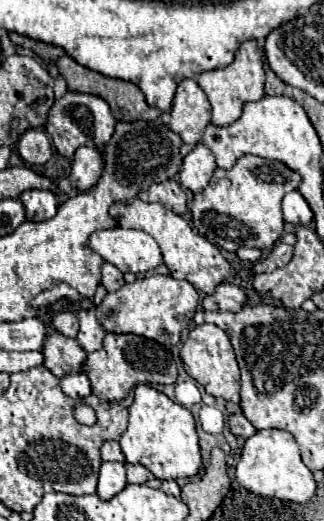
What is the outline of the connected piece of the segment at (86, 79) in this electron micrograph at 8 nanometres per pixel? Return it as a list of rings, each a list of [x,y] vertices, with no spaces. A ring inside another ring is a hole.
[[[64,55],[56,61],[56,67],[58,67],[58,73],[66,79],[68,83],[68,91],[76,91],[76,93],[88,93],[88,95],[96,95],[96,97],[102,97],[110,109],[112,109],[112,115],[116,121],[126,121],[126,123],[132,123],[132,121],[138,121],[138,115],[140,115],[140,121],[154,121],[160,111],[148,107],[142,91],[130,83],[130,81],[122,81],[122,79],[110,79],[110,77],[104,77],[96,71],[90,71],[88,67],[76,63],[72,57]],[[138,95],[140,95],[140,105],[138,105]]]

